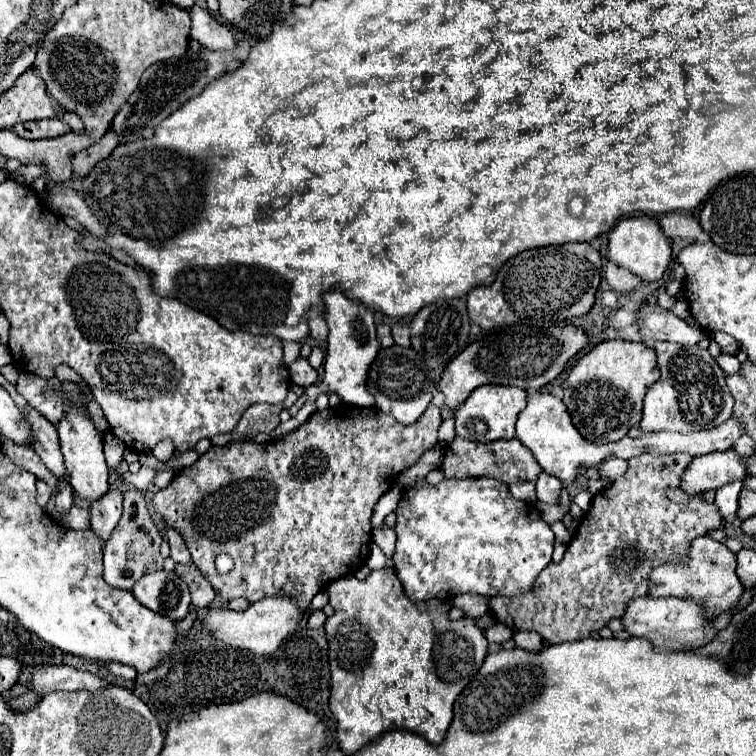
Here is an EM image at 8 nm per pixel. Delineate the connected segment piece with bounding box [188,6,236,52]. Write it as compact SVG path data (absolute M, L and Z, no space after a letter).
M192 6L188 8L190 18L192 18L192 30L190 36L194 40L198 40L202 46L206 46L208 50L214 52L232 52L236 46L236 40L232 36L232 32L218 24L206 10Z

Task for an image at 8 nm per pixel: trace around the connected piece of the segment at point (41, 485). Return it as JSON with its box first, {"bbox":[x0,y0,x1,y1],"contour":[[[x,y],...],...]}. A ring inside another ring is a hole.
{"bbox":[36,480,52,508],"contour":[[[38,480],[36,486],[38,486],[38,496],[36,496],[36,500],[38,500],[38,504],[40,504],[42,508],[46,508],[48,502],[50,502],[50,498],[52,498],[52,490],[50,490],[50,486],[48,486],[46,482],[42,482],[42,480]]]}

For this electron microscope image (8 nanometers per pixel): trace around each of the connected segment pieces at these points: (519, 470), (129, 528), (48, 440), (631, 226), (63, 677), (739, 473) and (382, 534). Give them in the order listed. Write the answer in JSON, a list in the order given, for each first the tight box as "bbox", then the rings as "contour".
[{"bbox":[442,436,542,484],"contour":[[[460,436],[454,438],[454,442],[450,444],[450,448],[444,454],[444,462],[442,462],[442,472],[444,478],[468,478],[468,476],[490,476],[498,482],[504,484],[516,484],[516,482],[534,482],[538,478],[538,474],[542,472],[540,464],[534,460],[532,452],[518,440],[494,440],[488,444],[478,444],[478,442],[470,442],[464,440]]]},{"bbox":[104,490,164,590],"contour":[[[128,490],[124,492],[124,510],[118,526],[114,528],[110,540],[104,546],[104,580],[122,590],[132,590],[132,586],[150,572],[156,572],[162,568],[164,558],[160,554],[162,538],[148,514],[144,494],[140,490]]]},{"bbox":[26,406,66,480],"contour":[[[26,406],[26,420],[34,428],[34,446],[32,446],[34,452],[42,458],[46,468],[58,480],[64,480],[66,478],[66,466],[64,466],[64,458],[60,452],[56,428],[42,414],[38,414],[32,406]]]},{"bbox":[608,216,672,282],"contour":[[[630,216],[630,218],[622,218],[614,230],[610,232],[608,238],[608,260],[614,262],[620,268],[630,270],[632,274],[636,274],[638,278],[642,278],[644,282],[654,282],[660,280],[664,270],[668,268],[672,258],[672,248],[668,238],[662,234],[658,222],[650,216]]]},{"bbox":[28,666,110,694],"contour":[[[42,666],[36,668],[32,682],[28,684],[34,692],[44,694],[48,690],[86,690],[100,692],[110,684],[90,672],[82,672],[70,666]]]},{"bbox":[682,448,746,494],"contour":[[[732,448],[726,452],[710,452],[692,460],[690,468],[682,474],[682,490],[688,494],[704,494],[734,480],[744,480],[746,474],[746,458],[742,454]]]},{"bbox":[374,526,396,558],"contour":[[[380,526],[378,530],[374,530],[374,542],[382,548],[382,552],[386,554],[386,558],[392,558],[394,544],[396,544],[396,534],[394,534],[392,528]]]}]

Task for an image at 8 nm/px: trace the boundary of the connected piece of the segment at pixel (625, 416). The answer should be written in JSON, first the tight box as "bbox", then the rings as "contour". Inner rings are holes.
{"bbox":[564,340,660,442],"contour":[[[606,340],[594,346],[586,356],[582,356],[564,380],[564,404],[572,416],[572,424],[590,442],[616,442],[626,436],[626,432],[642,418],[642,400],[646,390],[658,380],[660,370],[656,366],[656,352],[642,342],[626,340]]]}

